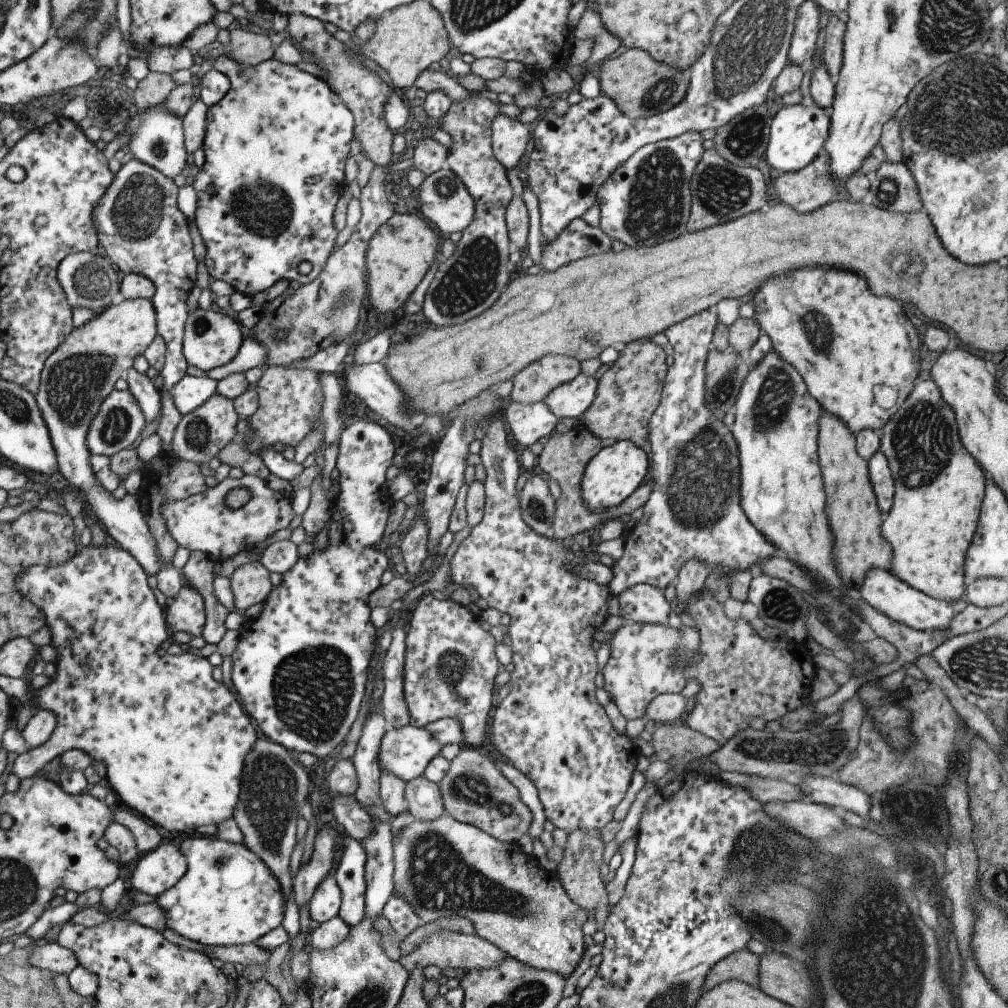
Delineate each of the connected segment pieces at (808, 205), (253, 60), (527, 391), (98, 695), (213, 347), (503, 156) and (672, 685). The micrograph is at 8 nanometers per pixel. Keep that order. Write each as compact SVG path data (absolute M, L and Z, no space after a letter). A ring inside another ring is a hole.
M820 152L807 166L781 174L770 182L769 194L779 203L805 214L829 204L839 191L839 184L827 174L829 158Z
M243 30L230 32L230 42L227 56L233 62L243 66L257 66L260 62L269 60L273 56L275 45L265 33L252 33Z
M543 355L511 377L512 389L507 398L521 404L536 403L549 391L578 375L579 361L568 355Z
M89 545L77 551L67 562L63 562L59 566L29 566L15 576L13 586L23 598L27 598L27 602L31 602L33 606L37 606L43 612L43 620L51 636L49 645L57 652L53 676L49 677L48 682L39 690L35 690L32 695L32 704L36 709L47 710L47 712L55 714L57 724L55 724L51 736L47 738L47 742L15 756L10 772L13 772L19 780L29 778L39 774L40 770L59 754L68 750L83 750L83 754L87 754L91 761L101 761L104 764L106 770L104 784L118 798L119 805L136 813L155 827L163 828L167 832L190 834L194 828L202 824L217 825L218 822L231 818L235 804L237 804L237 796L239 796L239 778L241 778L241 770L243 770L243 760L251 752L251 748L260 734L251 718L237 703L235 694L221 681L213 680L211 677L212 666L209 665L205 657L197 656L193 651L174 656L156 654L160 644L169 638L164 622L164 608L157 605L153 592L147 585L146 574L141 570L141 566L137 564L133 555L121 547L117 548L117 546Z
M197 307L185 319L183 342L181 342L185 362L188 366L203 371L225 366L237 354L245 335L245 330L237 321L217 312L217 310L201 310Z
M500 113L495 114L490 124L492 153L495 160L503 166L505 172L515 170L521 156L526 153L527 142L531 139L530 127Z
M623 622L621 626L610 636L609 658L601 670L603 677L603 690L607 692L613 704L617 707L621 716L632 720L642 718L645 708L650 700L660 694L679 694L683 690L686 680L681 674L683 662L687 662L693 652L699 646L699 634L696 628L690 626L670 627L665 624ZM675 652L683 654L683 662L675 664Z

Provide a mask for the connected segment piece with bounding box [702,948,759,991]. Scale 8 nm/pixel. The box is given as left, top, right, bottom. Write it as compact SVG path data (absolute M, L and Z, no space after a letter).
M747 948L729 954L711 966L711 970L707 972L707 976L704 978L702 990L711 990L713 986L727 982L727 980L739 980L749 984L749 986L757 986L759 984L757 962L759 962L759 957Z

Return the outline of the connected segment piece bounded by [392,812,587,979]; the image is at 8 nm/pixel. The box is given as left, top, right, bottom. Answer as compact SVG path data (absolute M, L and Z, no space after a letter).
M443 812L439 818L435 820L423 821L409 818L405 828L397 834L397 838L392 838L392 860L394 861L394 890L399 898L403 898L403 902L407 902L407 906L411 907L413 914L422 922L422 924L433 924L433 922L441 921L442 918L463 917L471 922L474 926L474 932L479 936L486 938L489 942L495 943L499 950L508 954L513 962L531 966L539 970L553 970L557 974L561 974L563 978L569 977L571 972L575 970L577 964L581 960L581 952L583 952L583 933L581 926L587 919L587 912L583 912L577 904L575 904L563 892L563 887L559 884L559 880L555 876L555 871L548 871L536 864L535 860L524 854L517 843L506 843L495 840L490 834L479 830L473 825L461 823L455 820L449 814Z

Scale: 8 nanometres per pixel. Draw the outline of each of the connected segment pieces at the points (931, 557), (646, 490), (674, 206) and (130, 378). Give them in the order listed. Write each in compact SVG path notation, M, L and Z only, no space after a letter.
M919 380L911 394L901 402L897 412L893 412L893 416L881 426L878 433L879 450L887 459L895 490L891 510L881 522L881 536L893 548L891 572L907 586L926 594L929 598L951 604L959 600L963 594L963 563L977 526L986 476L983 478L971 456L959 444L953 412L943 402L937 386L931 380Z
M574 426L566 433L557 434L554 432L547 439L543 440L543 447L538 454L537 471L546 479L555 481L559 488L560 494L555 500L555 514L551 516L551 526L549 526L549 535L551 539L558 541L569 536L575 536L577 532L585 532L589 528L598 528L607 519L613 519L623 514L630 514L639 506L643 506L651 494L651 488L653 488L653 478L650 477L647 482L643 482L639 485L633 494L629 498L625 498L619 506L615 506L613 510L603 511L601 514L593 514L587 510L587 506L583 506L583 500L581 500L581 494L579 494L579 480L581 480L581 474L583 474L583 468L591 458L603 448L598 438L595 438L587 429L583 426Z
M685 132L673 138L645 144L611 172L597 188L599 228L625 246L653 246L676 239L686 232L690 215L689 181L701 154L699 132Z
M133 368L125 370L125 382L133 398L137 400L137 406L143 412L145 423L155 422L159 416L159 394L160 391L153 388L153 384L145 374L139 374Z

